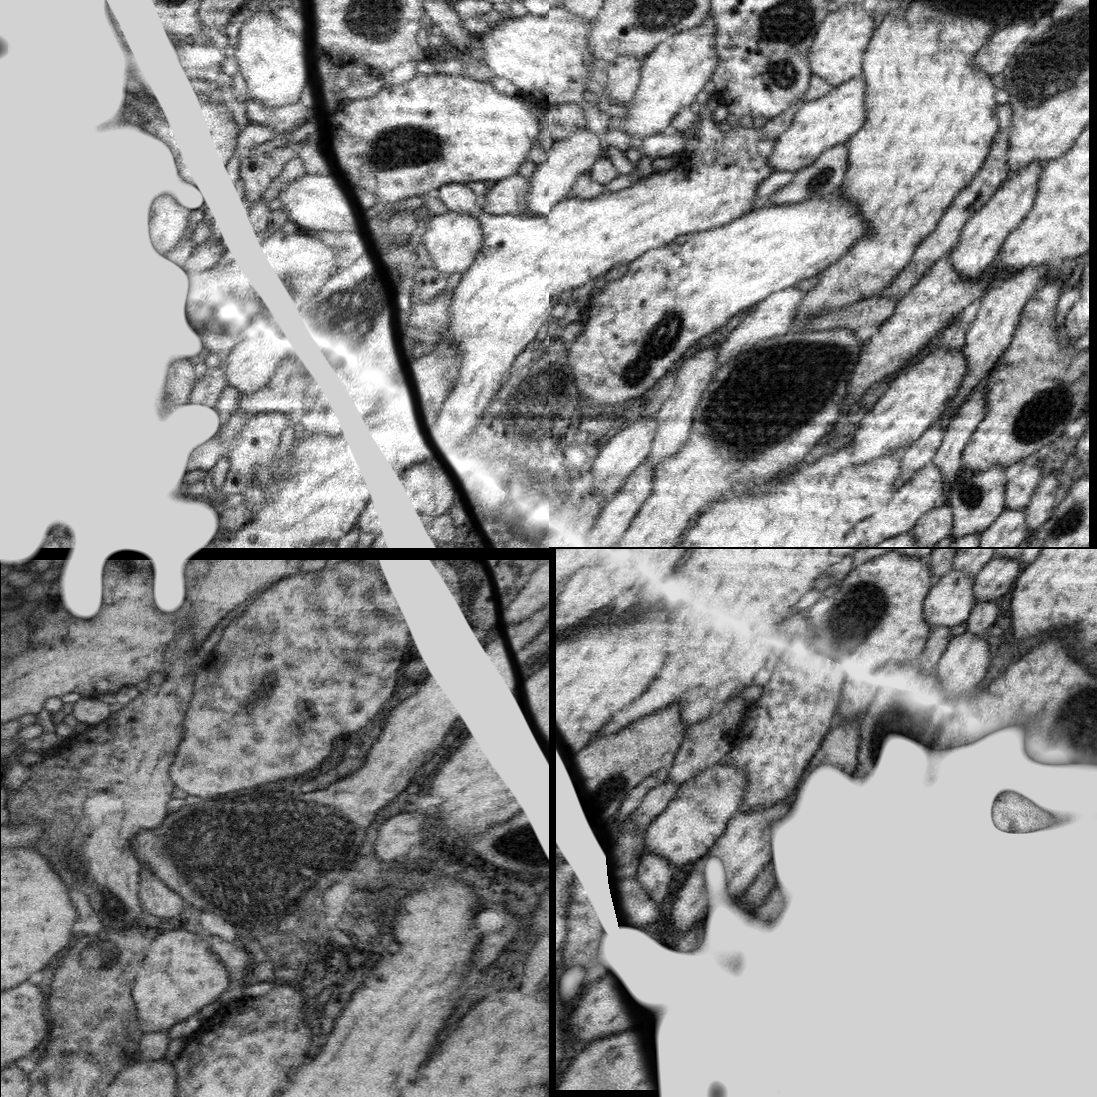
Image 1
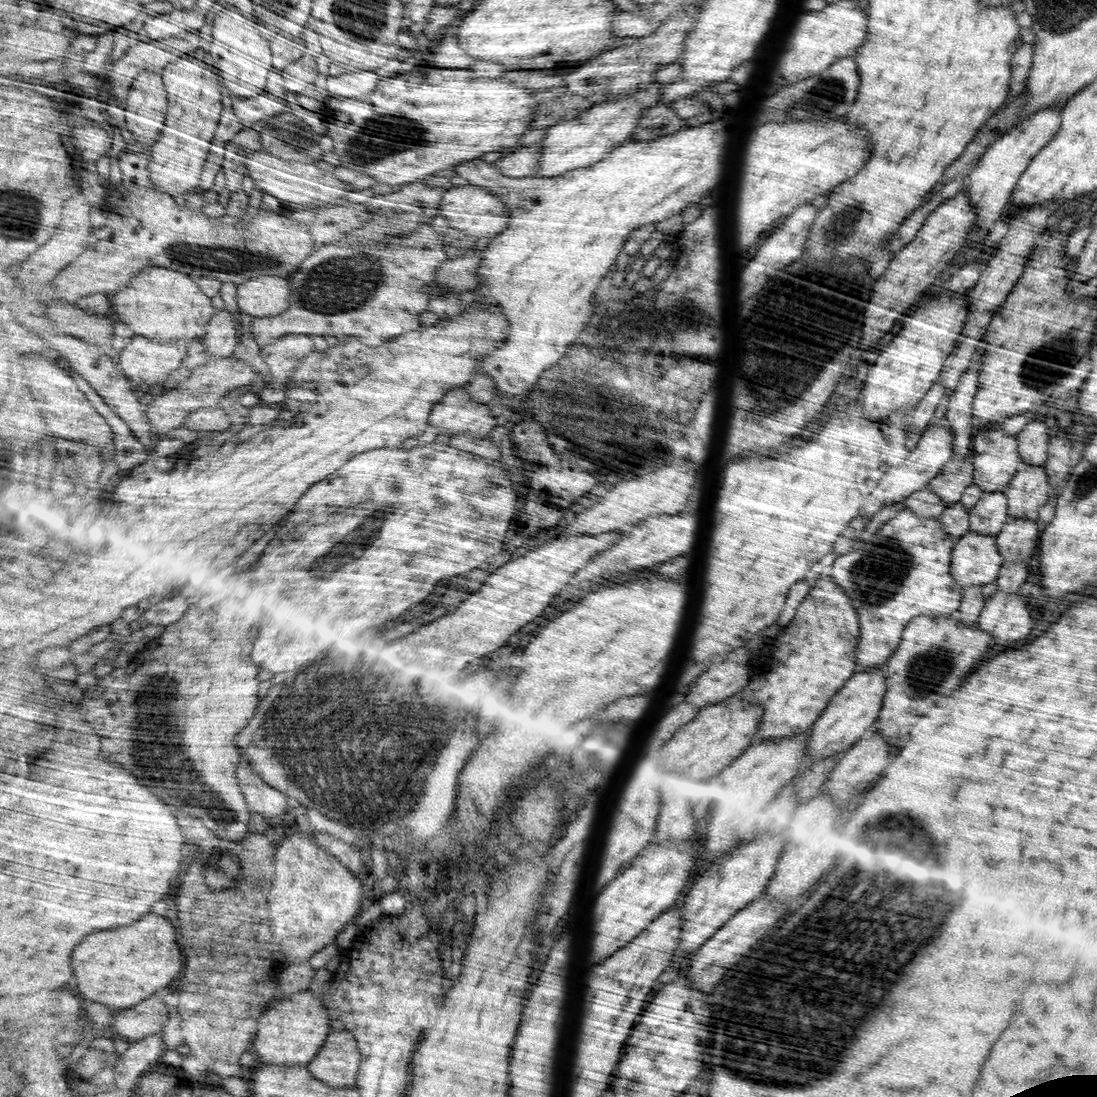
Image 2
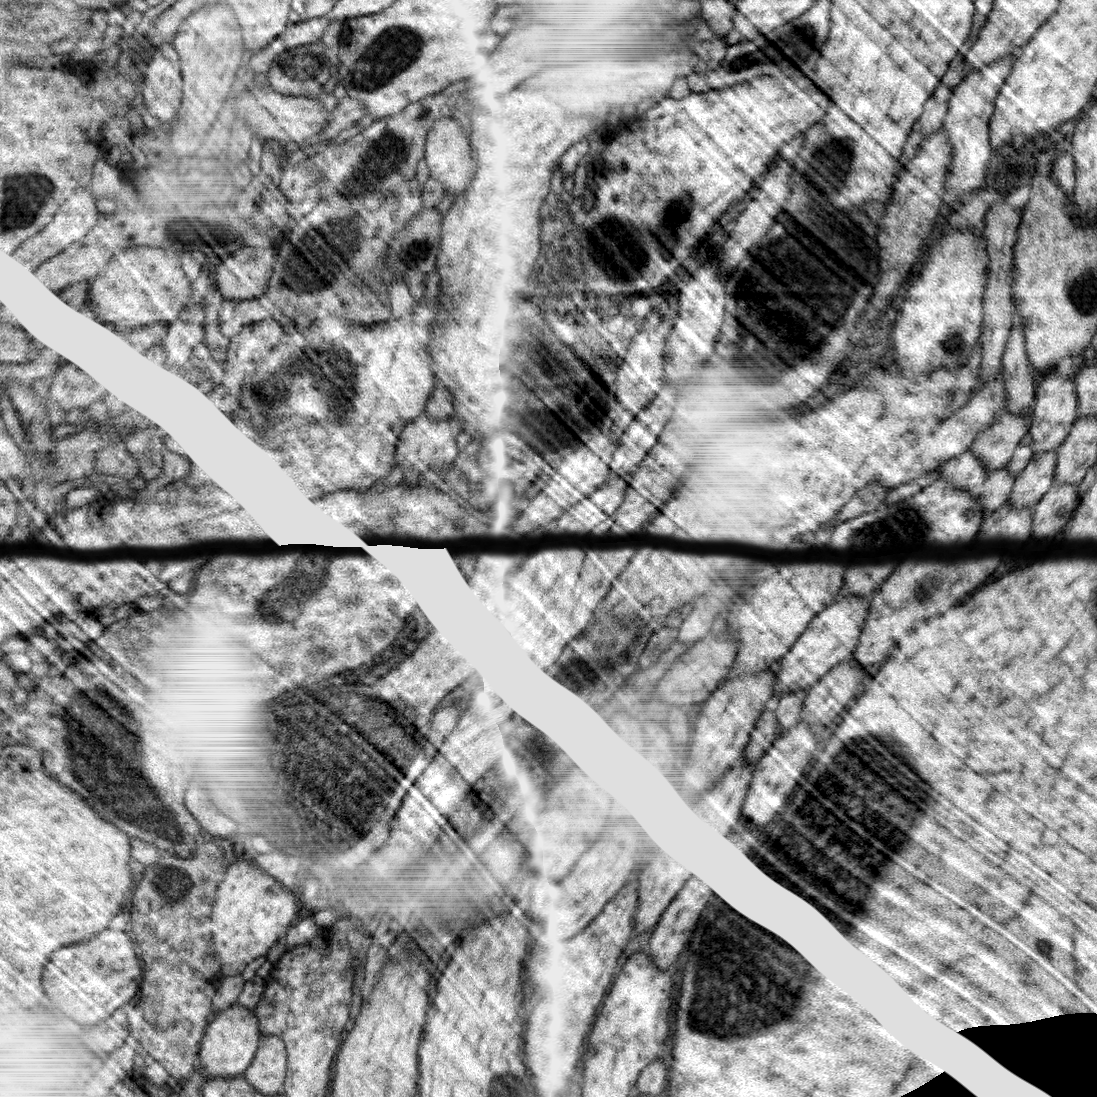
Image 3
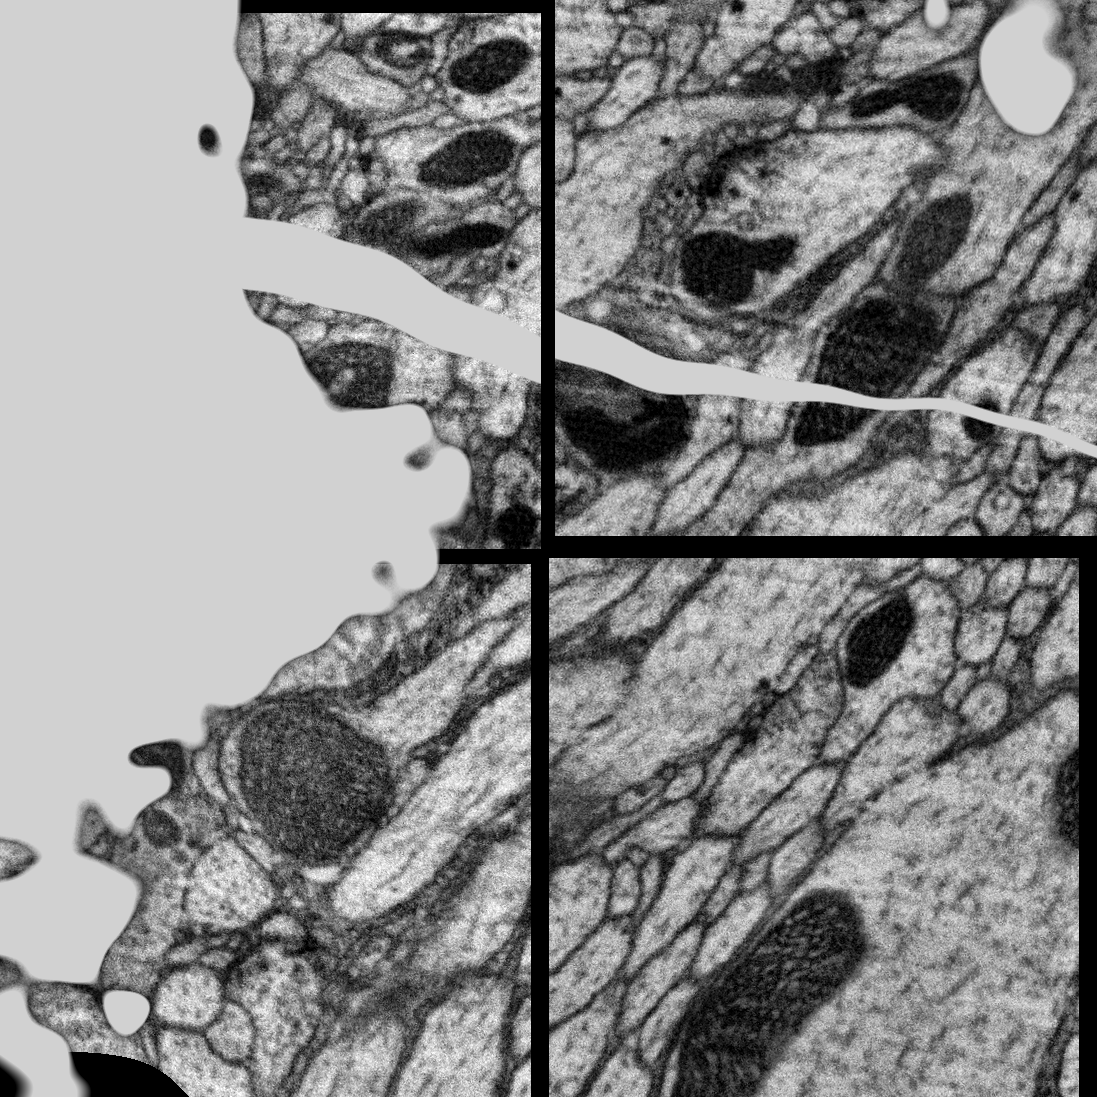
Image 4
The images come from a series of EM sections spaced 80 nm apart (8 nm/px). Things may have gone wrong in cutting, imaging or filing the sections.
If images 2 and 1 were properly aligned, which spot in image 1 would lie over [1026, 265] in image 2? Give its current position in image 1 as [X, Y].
[1009, 334]

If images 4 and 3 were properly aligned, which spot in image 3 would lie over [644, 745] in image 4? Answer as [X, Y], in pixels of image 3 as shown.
[651, 598]

